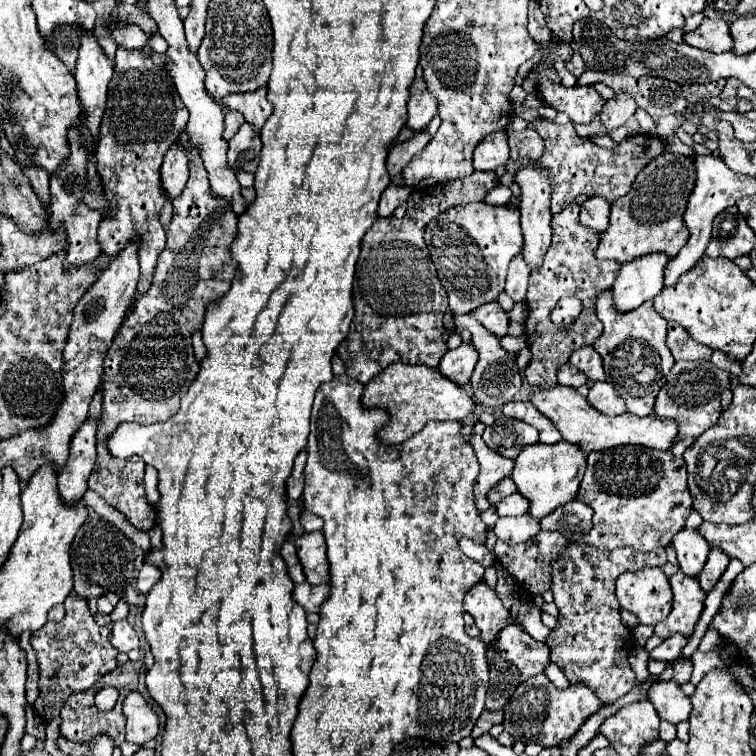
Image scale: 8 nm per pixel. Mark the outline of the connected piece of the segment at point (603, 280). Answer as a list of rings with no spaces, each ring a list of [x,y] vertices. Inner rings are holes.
[[[562,213],[552,217],[552,245],[544,255],[542,267],[532,271],[526,293],[526,305],[528,305],[526,337],[530,343],[532,359],[524,373],[532,389],[534,387],[550,389],[558,385],[556,373],[564,363],[568,363],[570,353],[584,345],[592,345],[602,333],[602,323],[596,317],[596,297],[612,285],[616,273],[620,271],[620,265],[616,265],[616,261],[596,261],[594,251],[598,241],[600,241],[600,233],[580,225],[576,217],[574,219],[562,217]],[[564,295],[574,295],[582,299],[584,309],[568,329],[556,329],[554,323],[550,321],[550,313],[556,301]]]

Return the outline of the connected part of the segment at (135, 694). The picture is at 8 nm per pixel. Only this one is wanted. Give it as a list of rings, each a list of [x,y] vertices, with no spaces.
[[[132,691],[124,699],[126,717],[126,741],[144,745],[158,733],[158,715],[142,697],[140,691]]]

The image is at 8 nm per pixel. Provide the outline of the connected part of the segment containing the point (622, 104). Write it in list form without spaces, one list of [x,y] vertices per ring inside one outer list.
[[[616,93],[614,99],[606,101],[602,113],[600,113],[600,123],[606,131],[612,131],[620,125],[624,125],[637,109],[636,102],[628,93]]]

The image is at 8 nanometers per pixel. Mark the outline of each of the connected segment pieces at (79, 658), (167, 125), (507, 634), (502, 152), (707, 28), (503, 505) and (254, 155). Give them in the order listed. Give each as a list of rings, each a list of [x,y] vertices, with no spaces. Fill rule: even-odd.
[[[74,591],[66,597],[64,607],[66,607],[66,617],[62,621],[58,623],[50,621],[48,625],[44,625],[44,629],[38,629],[30,637],[30,645],[36,651],[40,669],[40,683],[38,683],[40,695],[32,707],[44,721],[52,721],[60,715],[60,709],[64,701],[70,697],[70,693],[90,689],[102,675],[118,667],[116,661],[118,651],[112,649],[108,641],[112,625],[100,627],[88,609],[88,601],[78,597]]]
[[[118,47],[114,77],[108,89],[108,105],[100,127],[100,141],[94,151],[98,173],[104,181],[104,193],[112,203],[114,215],[102,219],[98,243],[102,253],[108,259],[114,259],[130,241],[138,241],[140,281],[134,301],[150,289],[158,255],[166,245],[166,233],[158,221],[158,213],[166,201],[160,189],[160,165],[186,123],[188,109],[180,101],[168,71],[144,59],[140,49],[128,51]]]
[[[518,623],[508,625],[504,633],[500,633],[500,637],[496,639],[496,645],[488,649],[488,661],[496,657],[502,657],[516,665],[520,669],[522,681],[532,675],[544,673],[546,665],[550,663],[548,645],[534,641],[528,633],[524,633],[522,625]]]
[[[494,133],[492,137],[484,139],[474,151],[474,169],[476,171],[494,171],[496,167],[504,165],[510,159],[510,149],[506,143],[506,135]]]
[[[704,19],[702,25],[690,33],[684,33],[684,43],[696,49],[708,49],[712,53],[730,51],[732,39],[728,39],[728,23]]]
[[[514,493],[514,495],[504,497],[500,503],[492,507],[498,517],[518,517],[518,515],[524,515],[524,509],[528,509],[528,501],[524,501],[520,493]]]
[[[244,123],[240,127],[240,131],[228,141],[228,155],[226,155],[228,167],[232,171],[254,173],[256,167],[258,167],[260,149],[262,149],[260,137],[254,133],[252,125]]]

